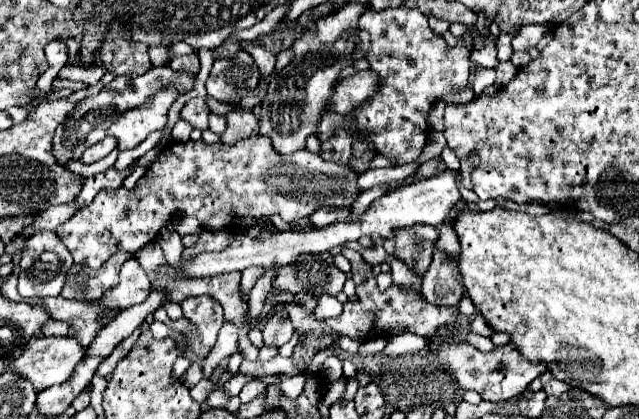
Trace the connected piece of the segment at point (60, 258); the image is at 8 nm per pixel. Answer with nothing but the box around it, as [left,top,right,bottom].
[18,231,72,297]

